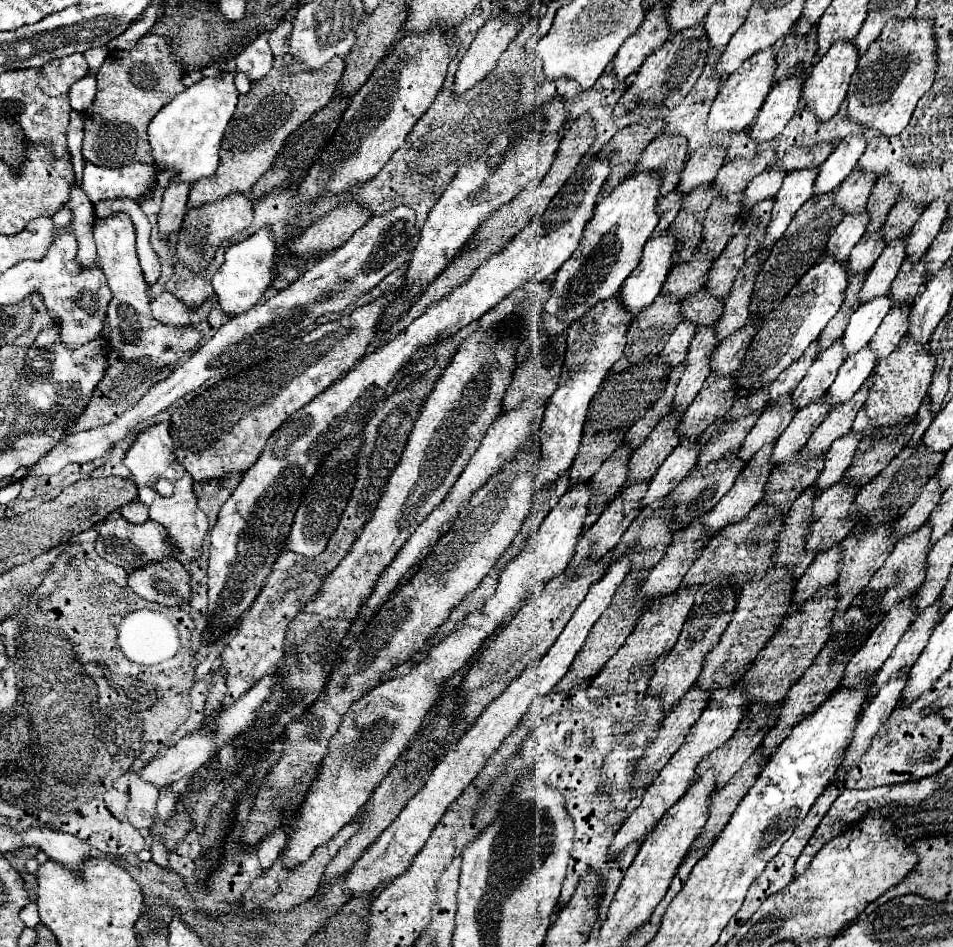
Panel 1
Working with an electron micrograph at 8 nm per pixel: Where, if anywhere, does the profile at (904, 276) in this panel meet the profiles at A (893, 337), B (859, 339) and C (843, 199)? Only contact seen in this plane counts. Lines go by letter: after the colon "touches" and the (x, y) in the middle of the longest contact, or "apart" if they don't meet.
A: touches (902, 302)
B: touches (890, 297)
C: apart

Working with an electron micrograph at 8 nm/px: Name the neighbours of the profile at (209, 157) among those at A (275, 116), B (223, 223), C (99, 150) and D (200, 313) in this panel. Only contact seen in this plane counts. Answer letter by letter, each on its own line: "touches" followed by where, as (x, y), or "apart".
A: touches (220, 145)
B: apart
C: touches (152, 119)
D: apart

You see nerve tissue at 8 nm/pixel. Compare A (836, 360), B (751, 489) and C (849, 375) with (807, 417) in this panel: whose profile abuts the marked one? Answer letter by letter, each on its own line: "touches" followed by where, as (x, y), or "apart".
A: touches (810, 403)
B: touches (771, 455)
C: touches (827, 403)

